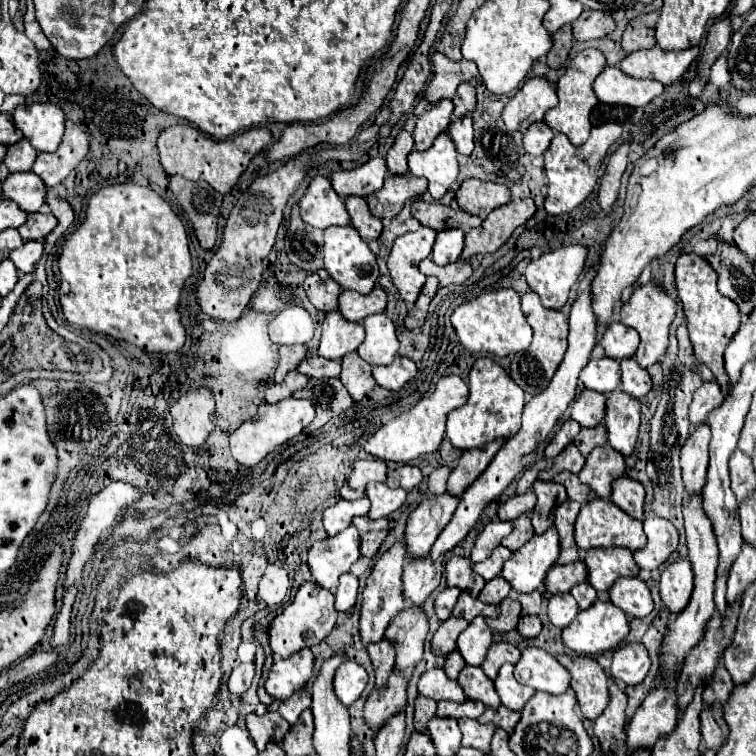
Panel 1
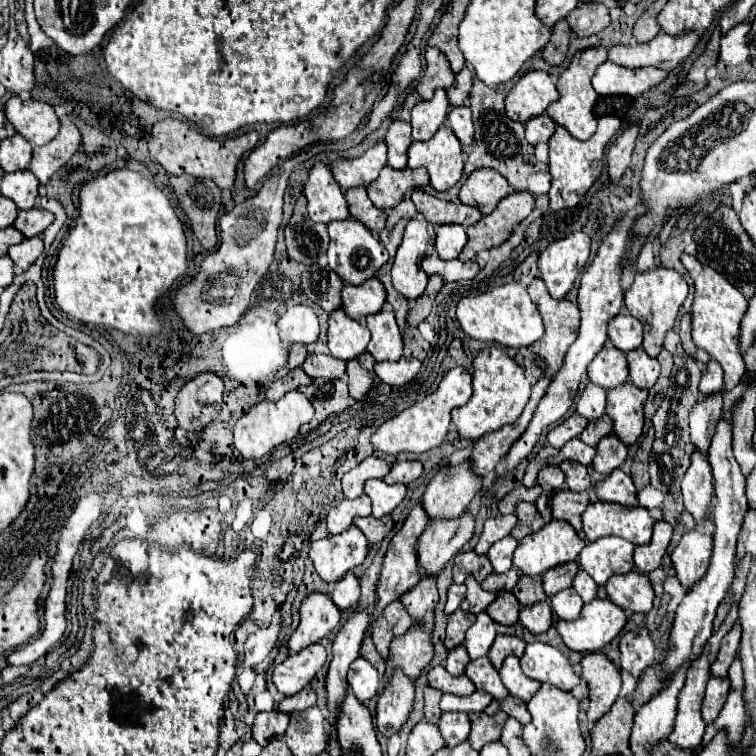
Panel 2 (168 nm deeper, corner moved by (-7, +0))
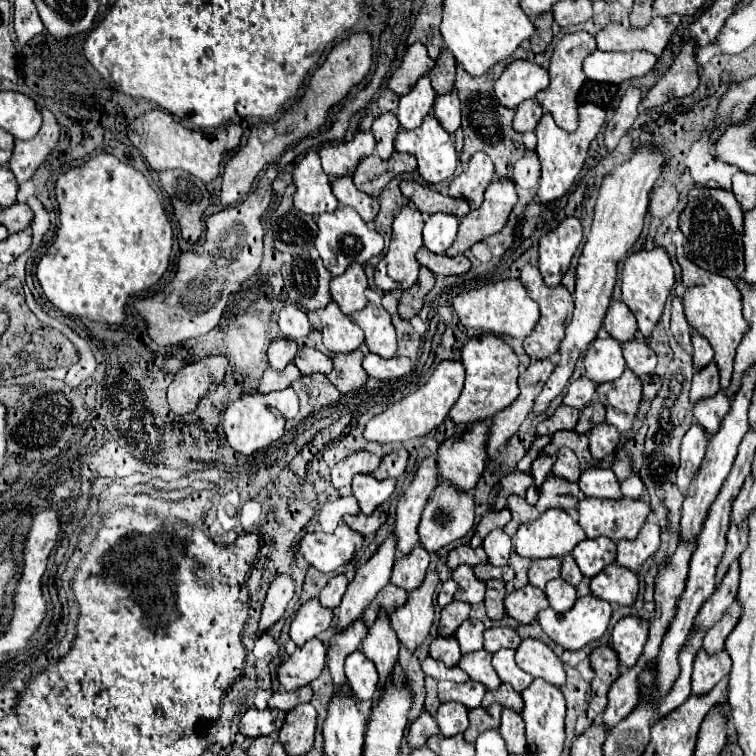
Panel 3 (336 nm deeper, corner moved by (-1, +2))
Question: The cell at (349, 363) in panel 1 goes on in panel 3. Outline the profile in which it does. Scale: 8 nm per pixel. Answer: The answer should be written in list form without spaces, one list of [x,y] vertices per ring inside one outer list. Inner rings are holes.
[[[361,350],[333,356],[333,370],[327,374],[327,378],[339,392],[347,394],[351,390],[361,388],[367,382],[367,374],[361,368],[361,360],[363,360]]]

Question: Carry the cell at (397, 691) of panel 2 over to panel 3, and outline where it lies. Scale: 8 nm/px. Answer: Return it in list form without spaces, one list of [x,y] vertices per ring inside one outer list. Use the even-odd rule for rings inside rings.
[[[383,608],[379,610],[379,616],[373,626],[369,626],[365,640],[361,642],[361,650],[377,666],[379,688],[383,688],[399,658],[399,640],[393,632],[389,614]]]

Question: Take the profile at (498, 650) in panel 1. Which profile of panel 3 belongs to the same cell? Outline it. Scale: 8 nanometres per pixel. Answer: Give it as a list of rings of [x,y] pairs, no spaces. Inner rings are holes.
[[[493,626],[485,630],[485,650],[487,652],[497,652],[499,648],[517,650],[519,644],[521,644],[519,632],[511,626]]]

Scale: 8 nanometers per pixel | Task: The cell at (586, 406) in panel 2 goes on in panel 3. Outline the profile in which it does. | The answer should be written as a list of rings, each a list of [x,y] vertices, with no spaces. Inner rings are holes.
[[[581,376],[567,386],[567,392],[563,396],[563,404],[581,410],[581,408],[585,408],[585,404],[589,404],[593,400],[595,388],[597,388],[597,384],[593,380]]]

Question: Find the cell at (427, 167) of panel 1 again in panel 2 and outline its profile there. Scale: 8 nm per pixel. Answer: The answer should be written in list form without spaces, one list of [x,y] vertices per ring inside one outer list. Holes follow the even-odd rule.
[[[441,126],[427,142],[413,142],[409,146],[409,166],[425,166],[431,184],[437,192],[447,192],[459,182],[463,172],[461,142],[449,126]]]

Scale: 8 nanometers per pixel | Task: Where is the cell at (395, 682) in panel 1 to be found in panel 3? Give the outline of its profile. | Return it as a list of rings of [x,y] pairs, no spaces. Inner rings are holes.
[[[429,568],[421,588],[409,592],[407,602],[391,614],[393,628],[409,652],[413,652],[429,636],[429,628],[433,624],[433,592],[437,584],[439,576],[433,568]]]

